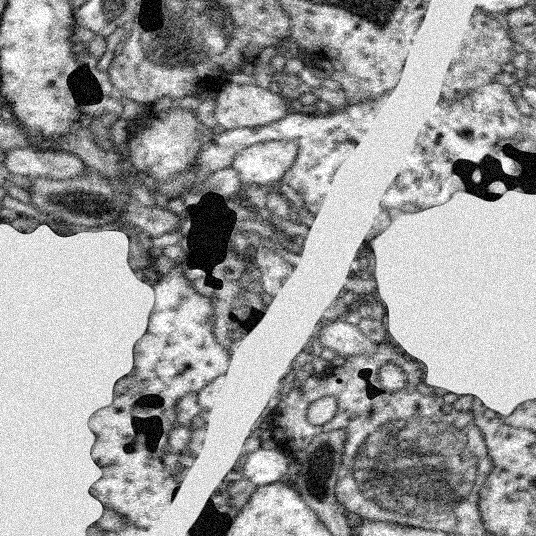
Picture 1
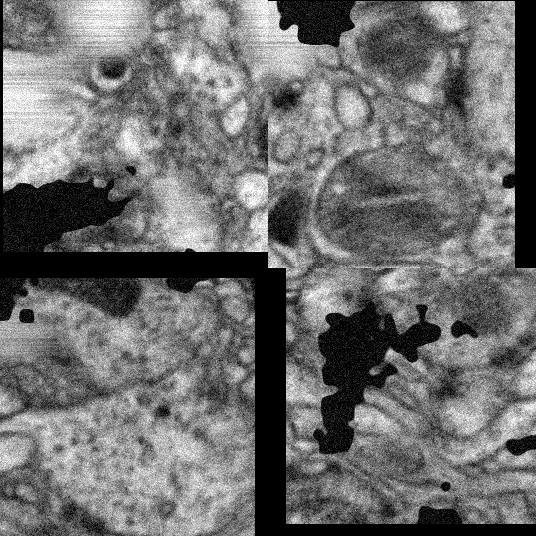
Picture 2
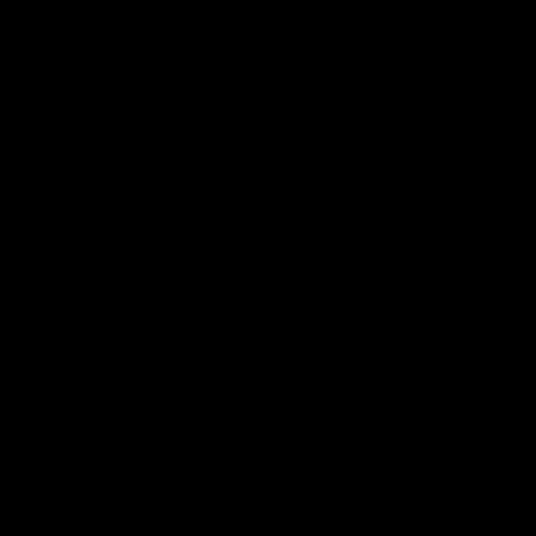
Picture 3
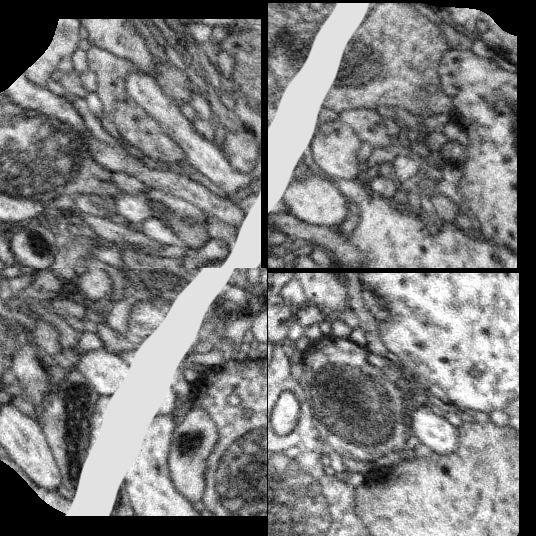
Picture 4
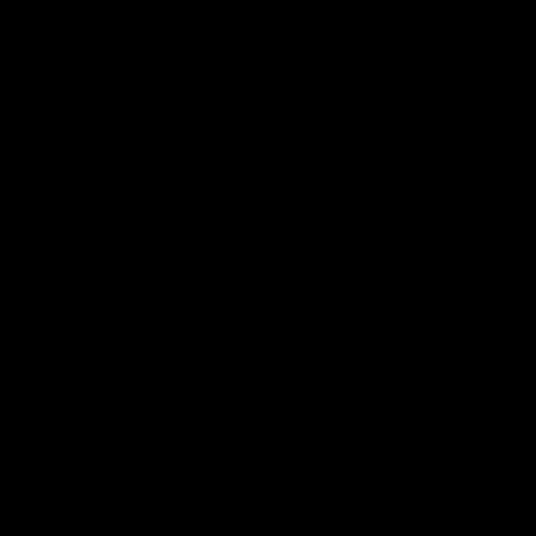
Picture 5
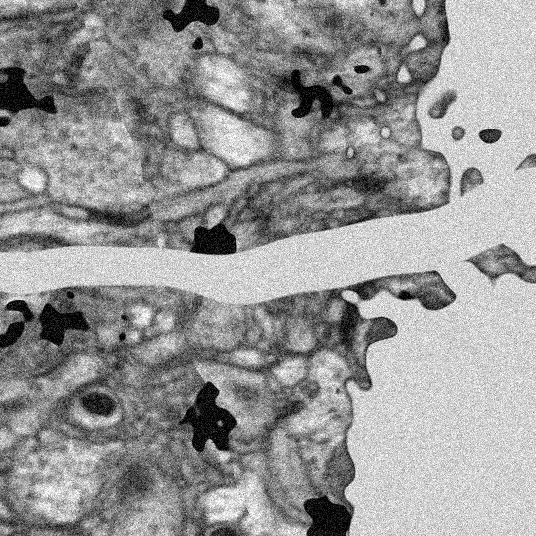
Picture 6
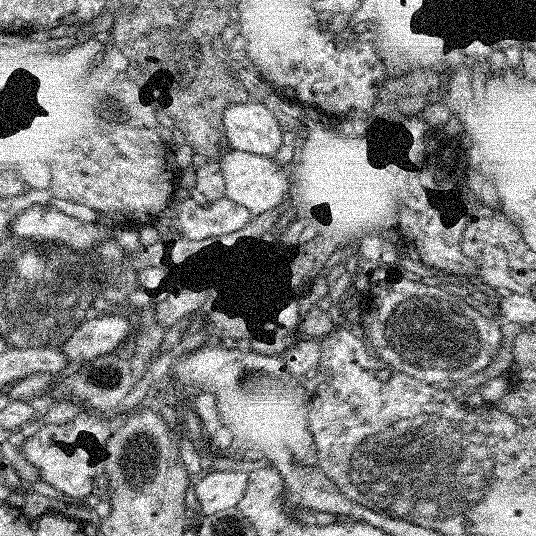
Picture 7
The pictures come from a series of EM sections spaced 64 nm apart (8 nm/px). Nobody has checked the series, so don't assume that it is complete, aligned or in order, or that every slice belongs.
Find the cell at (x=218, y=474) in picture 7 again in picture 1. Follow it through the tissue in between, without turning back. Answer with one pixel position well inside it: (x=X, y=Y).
(x=266, y=466)

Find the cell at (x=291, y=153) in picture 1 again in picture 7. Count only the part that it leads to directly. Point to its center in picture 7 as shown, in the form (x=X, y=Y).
(x=253, y=180)

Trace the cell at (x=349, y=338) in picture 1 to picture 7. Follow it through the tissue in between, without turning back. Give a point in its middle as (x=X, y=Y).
(x=303, y=356)

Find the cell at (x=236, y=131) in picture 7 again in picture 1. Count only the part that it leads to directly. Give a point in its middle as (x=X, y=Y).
(x=241, y=106)

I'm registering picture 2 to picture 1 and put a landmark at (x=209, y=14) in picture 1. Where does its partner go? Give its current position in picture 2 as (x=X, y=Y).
(x=525, y=289)

